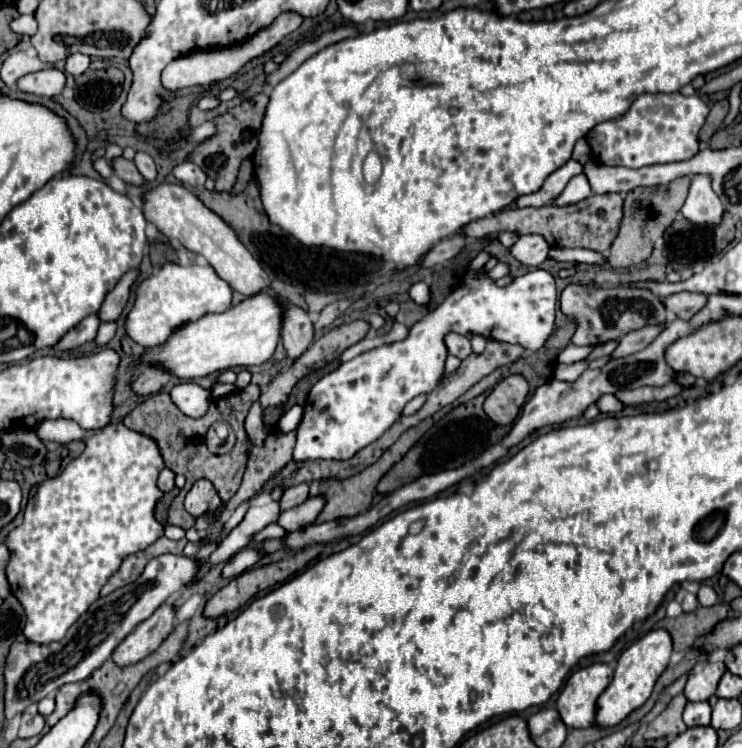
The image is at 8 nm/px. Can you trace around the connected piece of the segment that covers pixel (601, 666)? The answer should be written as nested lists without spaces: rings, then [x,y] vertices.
[[[594,663],[574,671],[556,699],[556,709],[566,727],[590,727],[596,719],[596,701],[612,681],[614,669],[608,663]]]

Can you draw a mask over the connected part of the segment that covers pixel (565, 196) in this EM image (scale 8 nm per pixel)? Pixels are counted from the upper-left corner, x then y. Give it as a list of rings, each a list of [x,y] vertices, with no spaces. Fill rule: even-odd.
[[[576,175],[568,181],[568,185],[564,187],[564,191],[552,199],[550,205],[556,205],[556,207],[564,207],[564,205],[574,205],[586,197],[590,197],[592,191],[590,191],[590,185],[588,181],[584,181],[584,175]]]

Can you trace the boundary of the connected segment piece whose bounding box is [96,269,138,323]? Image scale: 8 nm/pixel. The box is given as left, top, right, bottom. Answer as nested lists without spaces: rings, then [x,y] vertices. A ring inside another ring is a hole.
[[[134,269],[132,273],[126,273],[122,277],[122,281],[116,285],[116,289],[112,289],[112,293],[108,293],[108,297],[104,299],[102,307],[98,309],[98,319],[102,323],[108,323],[108,321],[116,321],[118,315],[122,313],[124,305],[128,303],[128,295],[130,295],[130,285],[134,283],[134,279],[138,277],[138,271]]]

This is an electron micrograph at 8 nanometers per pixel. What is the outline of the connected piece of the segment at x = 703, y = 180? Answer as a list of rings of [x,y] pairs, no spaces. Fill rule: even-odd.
[[[694,175],[682,215],[696,225],[716,225],[722,219],[724,205],[712,189],[710,175]]]

